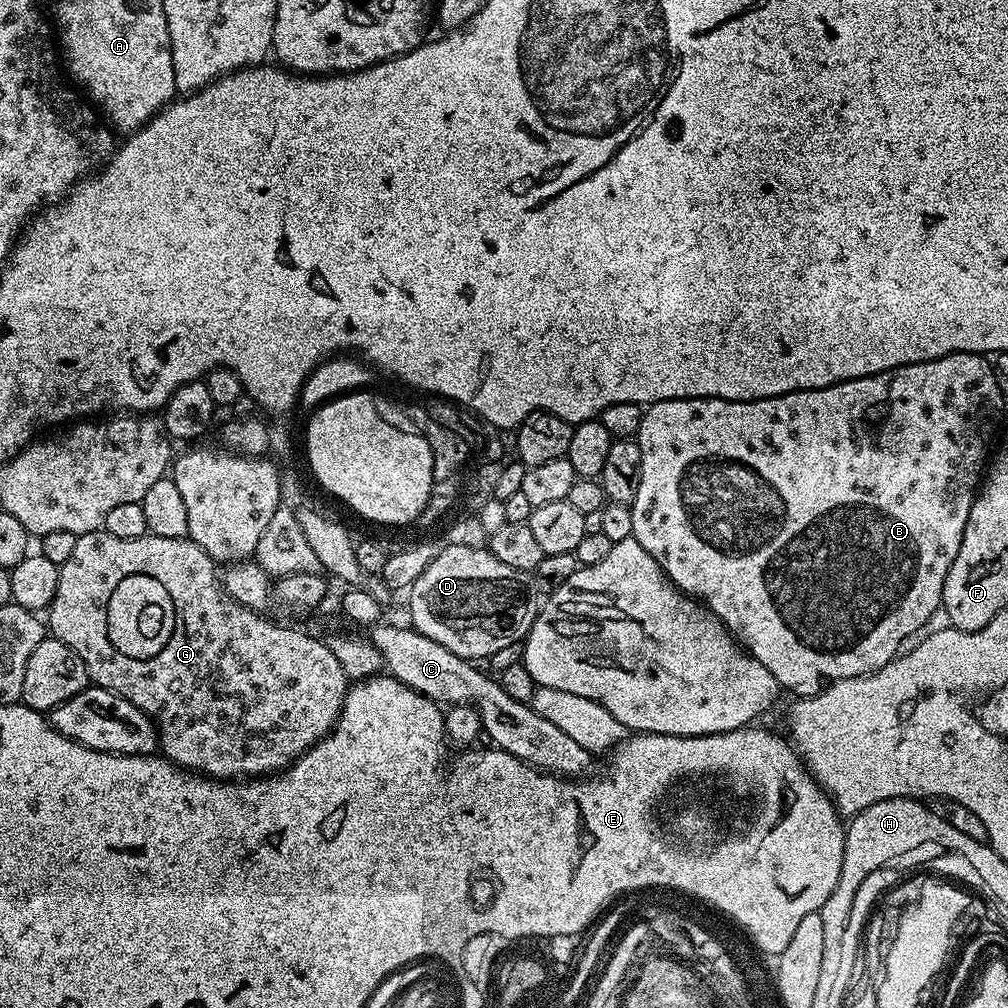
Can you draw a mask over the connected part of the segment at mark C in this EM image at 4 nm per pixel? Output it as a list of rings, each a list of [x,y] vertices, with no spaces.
[[[381,622],[371,629],[370,642],[382,654],[384,668],[387,675],[394,677],[398,682],[402,682],[408,688],[412,688],[418,694],[426,698],[435,700],[441,706],[472,706],[480,715],[480,727],[483,735],[489,736],[491,743],[497,748],[501,748],[506,754],[514,754],[522,762],[526,762],[532,768],[541,769],[551,775],[561,778],[584,778],[589,775],[592,768],[593,753],[588,752],[566,730],[558,730],[552,720],[542,718],[532,709],[531,704],[514,702],[506,690],[502,690],[499,679],[487,676],[484,672],[479,672],[477,665],[470,660],[463,660],[458,654],[450,654],[446,646],[438,646],[438,642],[430,642],[422,634],[418,634],[416,629],[411,626],[399,628],[396,624]]]

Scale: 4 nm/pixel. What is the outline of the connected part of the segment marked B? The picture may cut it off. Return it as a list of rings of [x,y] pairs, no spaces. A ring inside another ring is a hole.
[[[951,352],[948,356],[943,356],[937,360],[923,360],[917,364],[898,366],[873,376],[847,380],[834,386],[815,388],[805,392],[787,392],[774,398],[762,398],[761,400],[667,400],[666,402],[649,404],[644,408],[642,426],[638,433],[638,443],[642,450],[642,466],[640,467],[638,494],[630,506],[634,518],[632,539],[640,543],[642,550],[646,550],[646,554],[650,554],[650,558],[654,558],[654,562],[658,562],[658,566],[662,566],[664,573],[676,583],[676,587],[681,592],[685,592],[693,600],[699,600],[705,608],[712,611],[726,625],[736,643],[745,652],[758,658],[758,662],[762,662],[762,666],[766,666],[766,670],[770,670],[770,674],[774,674],[774,678],[785,693],[793,692],[793,697],[796,698],[817,696],[834,680],[869,676],[870,673],[876,672],[882,666],[886,666],[892,660],[897,659],[898,653],[905,647],[905,645],[903,646],[904,640],[910,639],[935,612],[941,611],[942,590],[946,582],[946,574],[950,570],[954,558],[958,558],[958,546],[962,546],[962,534],[966,530],[966,518],[970,518],[970,506],[976,501],[977,491],[986,472],[986,461],[990,456],[988,443],[995,438],[996,427],[1000,424],[1000,411],[1004,408],[1004,396],[1000,393],[999,382],[1001,383],[993,361],[987,355],[979,352]]]

